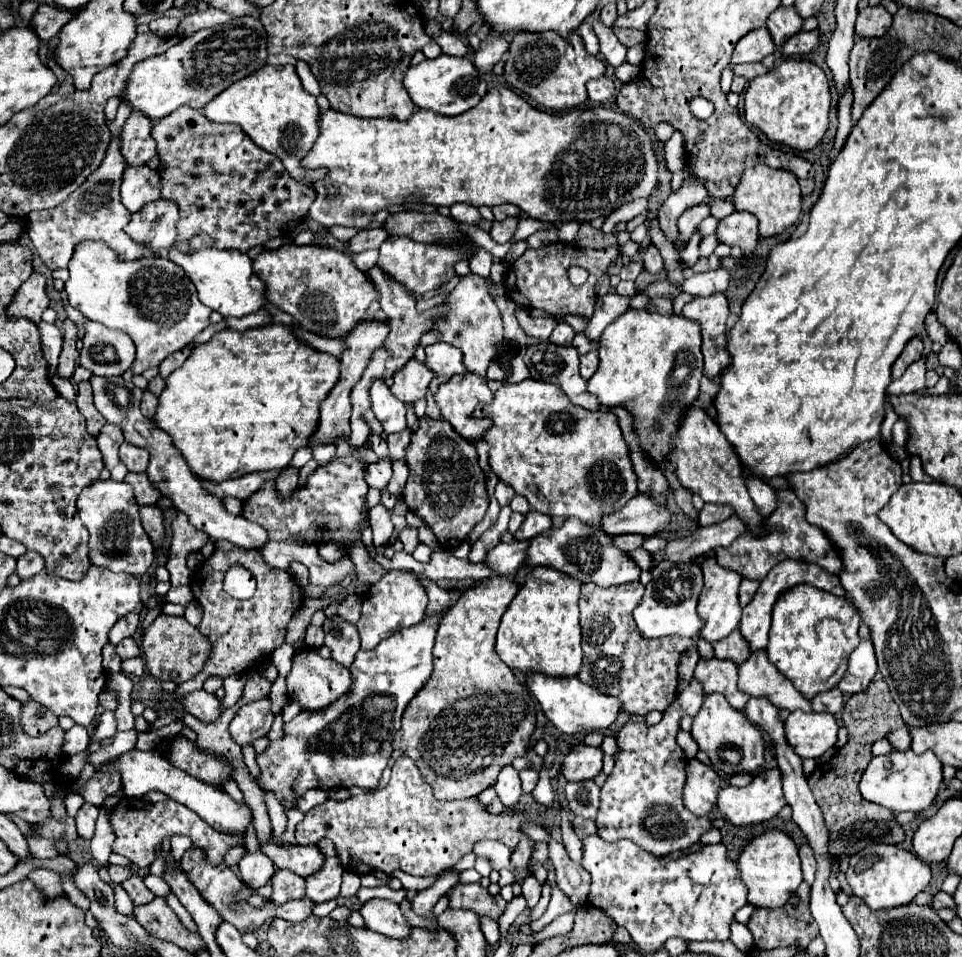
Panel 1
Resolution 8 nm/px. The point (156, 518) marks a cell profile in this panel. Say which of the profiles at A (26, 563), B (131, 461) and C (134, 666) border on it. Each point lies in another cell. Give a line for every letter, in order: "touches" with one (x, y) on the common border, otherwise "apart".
A: apart
B: apart
C: apart

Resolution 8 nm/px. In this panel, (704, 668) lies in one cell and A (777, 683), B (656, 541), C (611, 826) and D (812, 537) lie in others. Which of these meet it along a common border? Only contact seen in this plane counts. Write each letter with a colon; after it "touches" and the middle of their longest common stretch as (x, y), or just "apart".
A: touches (737, 682)
B: apart
C: touches (701, 683)
D: apart

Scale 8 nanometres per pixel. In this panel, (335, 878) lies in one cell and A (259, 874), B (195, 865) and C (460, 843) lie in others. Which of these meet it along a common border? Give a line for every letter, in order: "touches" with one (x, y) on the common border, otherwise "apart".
A: apart
B: touches (311, 899)
C: touches (340, 863)

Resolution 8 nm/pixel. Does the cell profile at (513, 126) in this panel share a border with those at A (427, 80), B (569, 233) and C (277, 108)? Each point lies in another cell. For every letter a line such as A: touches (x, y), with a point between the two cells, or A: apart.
A: touches (455, 115)
B: touches (569, 221)
C: touches (310, 150)

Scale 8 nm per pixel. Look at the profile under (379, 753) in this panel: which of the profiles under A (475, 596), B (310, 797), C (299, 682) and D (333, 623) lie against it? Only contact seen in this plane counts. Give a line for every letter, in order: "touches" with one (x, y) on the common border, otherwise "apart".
A: touches (424, 684)
B: touches (307, 790)
C: touches (334, 700)
D: touches (354, 657)

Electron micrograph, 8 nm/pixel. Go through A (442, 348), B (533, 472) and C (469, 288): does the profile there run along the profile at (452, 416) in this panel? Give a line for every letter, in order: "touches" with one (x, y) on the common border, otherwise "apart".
A: touches (447, 380)
B: touches (490, 425)
C: touches (475, 373)

